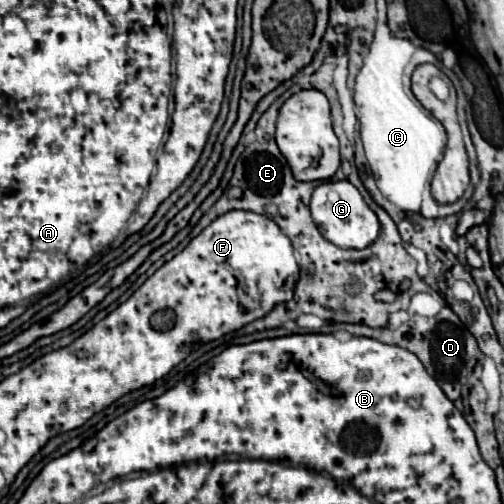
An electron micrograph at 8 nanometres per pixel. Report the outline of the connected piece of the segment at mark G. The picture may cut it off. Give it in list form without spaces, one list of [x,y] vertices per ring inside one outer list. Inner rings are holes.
[[[332,182],[332,184],[320,184],[312,196],[310,202],[312,210],[312,220],[322,232],[326,240],[340,248],[366,248],[372,244],[378,236],[380,224],[376,214],[368,208],[360,192],[350,184],[350,182]]]

